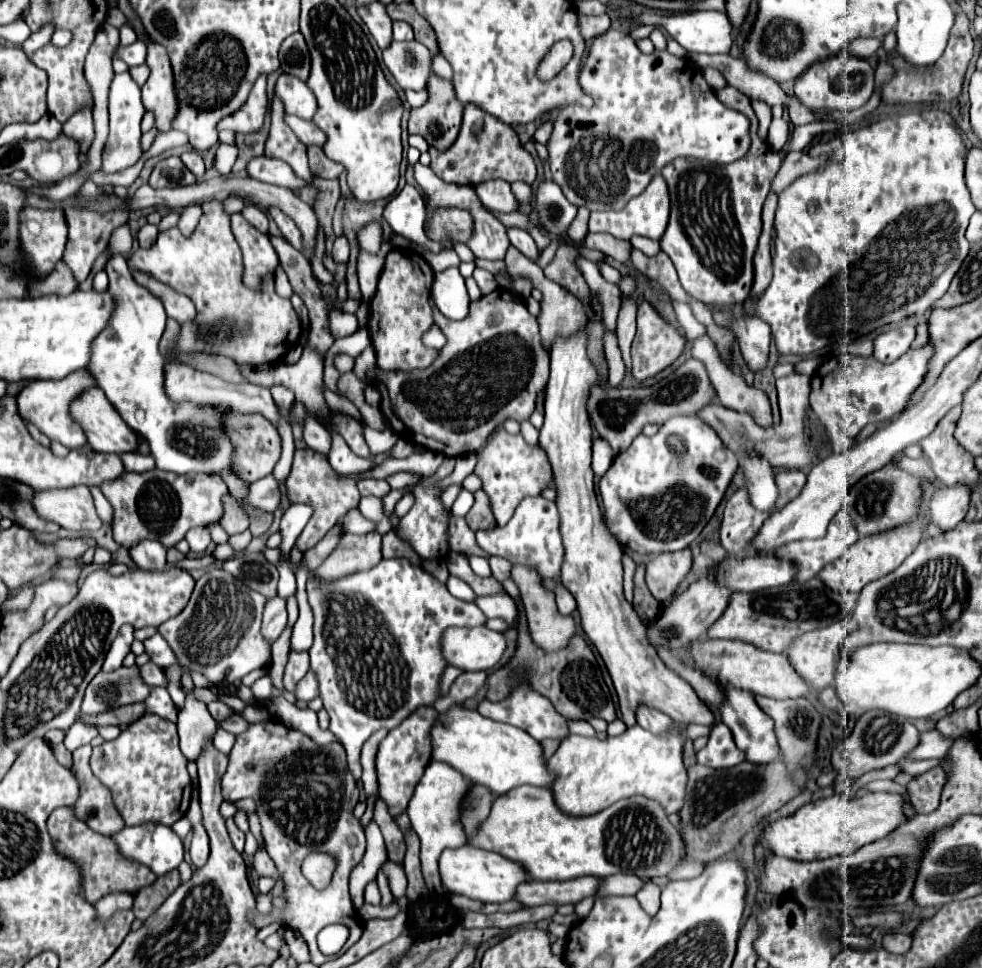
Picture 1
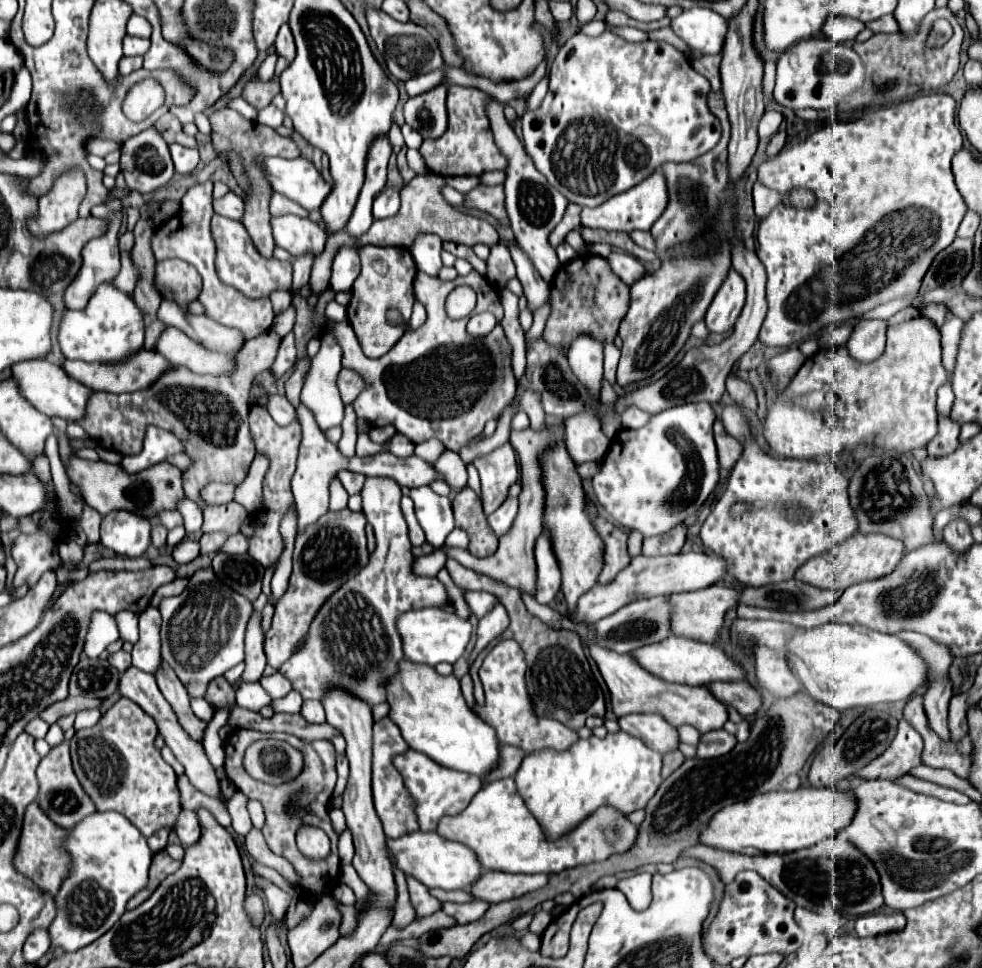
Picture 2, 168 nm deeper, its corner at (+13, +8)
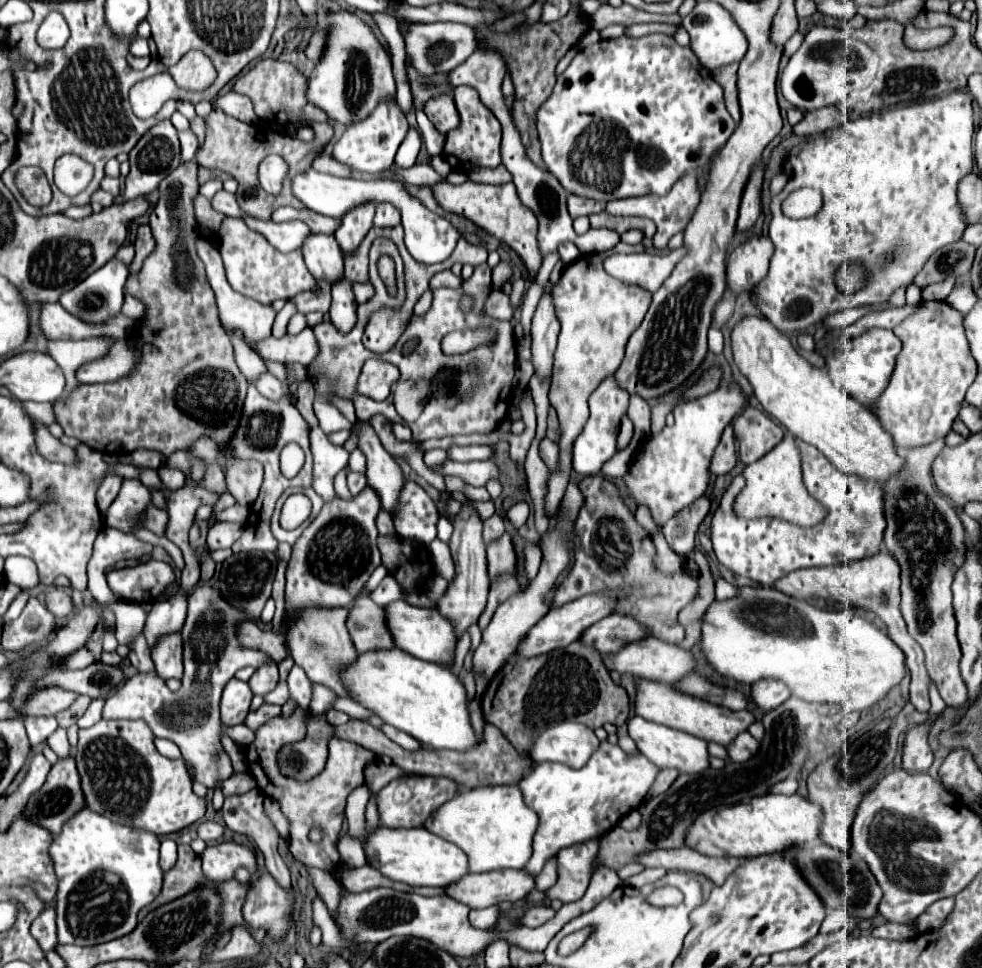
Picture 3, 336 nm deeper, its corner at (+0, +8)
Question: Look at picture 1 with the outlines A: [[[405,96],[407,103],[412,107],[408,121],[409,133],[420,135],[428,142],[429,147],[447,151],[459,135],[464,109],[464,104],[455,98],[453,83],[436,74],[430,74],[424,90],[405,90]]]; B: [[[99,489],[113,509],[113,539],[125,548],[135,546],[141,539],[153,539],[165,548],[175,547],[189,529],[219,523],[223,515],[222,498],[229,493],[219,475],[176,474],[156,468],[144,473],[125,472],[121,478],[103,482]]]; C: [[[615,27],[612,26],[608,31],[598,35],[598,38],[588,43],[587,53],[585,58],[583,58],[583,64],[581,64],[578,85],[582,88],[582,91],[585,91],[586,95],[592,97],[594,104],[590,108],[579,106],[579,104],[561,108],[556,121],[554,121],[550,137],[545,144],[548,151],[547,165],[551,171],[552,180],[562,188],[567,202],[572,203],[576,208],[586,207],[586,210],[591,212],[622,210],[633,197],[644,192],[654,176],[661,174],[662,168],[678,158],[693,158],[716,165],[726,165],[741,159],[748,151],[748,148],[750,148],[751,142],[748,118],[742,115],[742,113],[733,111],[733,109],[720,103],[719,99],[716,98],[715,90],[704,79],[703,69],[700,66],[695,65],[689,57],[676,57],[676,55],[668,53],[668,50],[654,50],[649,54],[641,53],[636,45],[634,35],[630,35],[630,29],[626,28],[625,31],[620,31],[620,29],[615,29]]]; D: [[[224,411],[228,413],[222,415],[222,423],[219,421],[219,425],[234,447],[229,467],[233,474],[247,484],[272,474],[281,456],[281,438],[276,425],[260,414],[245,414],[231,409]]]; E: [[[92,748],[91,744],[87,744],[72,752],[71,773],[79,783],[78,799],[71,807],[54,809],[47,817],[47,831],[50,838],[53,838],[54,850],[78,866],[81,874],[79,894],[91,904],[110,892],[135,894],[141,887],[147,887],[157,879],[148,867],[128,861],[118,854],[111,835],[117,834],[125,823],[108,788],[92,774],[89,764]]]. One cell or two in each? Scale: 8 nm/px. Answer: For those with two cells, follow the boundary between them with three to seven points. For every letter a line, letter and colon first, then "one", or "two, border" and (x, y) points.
A: two, border (425, 88), (428, 98), (423, 104), (412, 108)
B: one
C: one
D: one
E: two, border (71, 807), (73, 814), (91, 829), (100, 834), (110, 836)

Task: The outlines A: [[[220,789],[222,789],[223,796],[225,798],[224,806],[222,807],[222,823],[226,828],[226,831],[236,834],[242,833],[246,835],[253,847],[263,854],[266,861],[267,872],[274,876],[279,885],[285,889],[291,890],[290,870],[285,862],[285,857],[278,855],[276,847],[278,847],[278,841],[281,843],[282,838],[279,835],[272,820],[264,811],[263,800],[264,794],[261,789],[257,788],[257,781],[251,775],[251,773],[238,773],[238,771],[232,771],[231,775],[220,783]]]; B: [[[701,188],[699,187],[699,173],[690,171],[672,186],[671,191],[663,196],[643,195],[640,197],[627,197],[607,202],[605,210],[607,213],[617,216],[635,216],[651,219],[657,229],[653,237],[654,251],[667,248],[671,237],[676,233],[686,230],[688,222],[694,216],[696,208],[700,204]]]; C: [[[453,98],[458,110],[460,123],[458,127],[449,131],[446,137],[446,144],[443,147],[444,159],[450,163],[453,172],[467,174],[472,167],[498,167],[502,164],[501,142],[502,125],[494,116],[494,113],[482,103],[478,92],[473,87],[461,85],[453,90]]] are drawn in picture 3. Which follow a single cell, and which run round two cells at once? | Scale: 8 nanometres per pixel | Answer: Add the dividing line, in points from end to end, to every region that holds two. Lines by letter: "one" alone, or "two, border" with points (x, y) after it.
A: two, border (256, 788), (251, 788), (242, 794), (224, 797)
B: one
C: one

